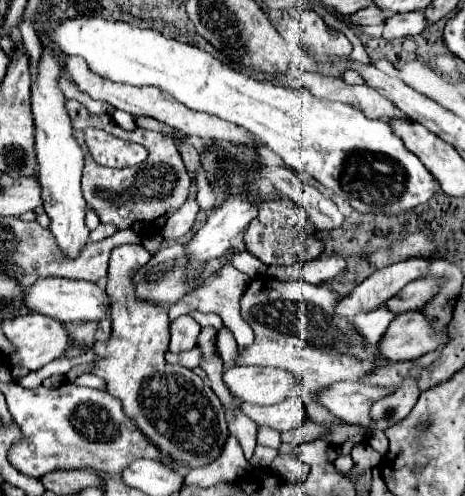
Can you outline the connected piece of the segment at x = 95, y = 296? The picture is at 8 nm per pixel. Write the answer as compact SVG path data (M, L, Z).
M63 277L37 279L33 285L25 289L23 303L33 313L41 313L57 321L71 321L71 323L81 323L83 319L99 321L109 315L109 297L99 285L91 281L77 281L77 279L63 279Z

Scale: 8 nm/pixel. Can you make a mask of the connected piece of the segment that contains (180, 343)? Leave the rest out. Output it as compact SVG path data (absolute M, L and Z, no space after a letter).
M189 315L177 317L175 321L171 321L169 349L171 351L187 351L187 349L195 347L199 331L201 331L201 327L193 317L189 317Z

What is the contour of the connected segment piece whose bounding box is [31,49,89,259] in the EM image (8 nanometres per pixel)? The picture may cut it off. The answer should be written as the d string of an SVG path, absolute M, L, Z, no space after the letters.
M43 49L39 63L39 77L31 85L31 109L35 117L35 151L39 163L39 183L43 189L45 213L51 219L49 231L55 237L59 251L67 259L77 259L85 243L89 241L89 229L85 227L87 203L81 195L81 167L83 167L83 149L73 139L73 129L69 115L65 111L65 99L59 91L59 77L63 75L57 55L49 49Z

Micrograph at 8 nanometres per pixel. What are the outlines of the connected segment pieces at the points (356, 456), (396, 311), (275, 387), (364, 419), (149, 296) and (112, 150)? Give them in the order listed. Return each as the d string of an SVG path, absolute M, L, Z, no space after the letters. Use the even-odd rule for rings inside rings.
M366 444L355 446L351 451L351 457L355 462L355 467L348 473L339 472L345 477L360 476L365 471L379 466L383 458L380 453L378 453L371 446Z
M417 279L413 283L407 283L393 299L389 299L385 305L393 315L401 315L405 311L417 311L421 309L429 297L437 293L439 283L433 279Z
M233 367L223 371L223 383L233 397L253 405L273 405L293 393L293 377L269 367Z
M337 381L317 393L317 403L345 423L369 425L371 405L385 395L389 395L389 391L381 391L381 387L365 387L357 381Z
M185 245L159 249L147 265L133 273L131 279L135 283L135 295L139 301L173 305L185 293L195 289L181 283L181 263L185 263L183 249Z
M87 127L83 137L91 157L103 167L131 167L147 157L147 149L143 145L117 139L101 129Z

